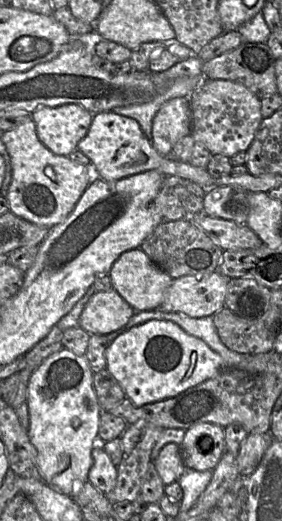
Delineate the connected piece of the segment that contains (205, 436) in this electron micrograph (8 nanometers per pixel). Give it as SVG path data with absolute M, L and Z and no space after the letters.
M200 423L186 430L181 456L187 468L213 470L226 450L224 428L213 423Z

